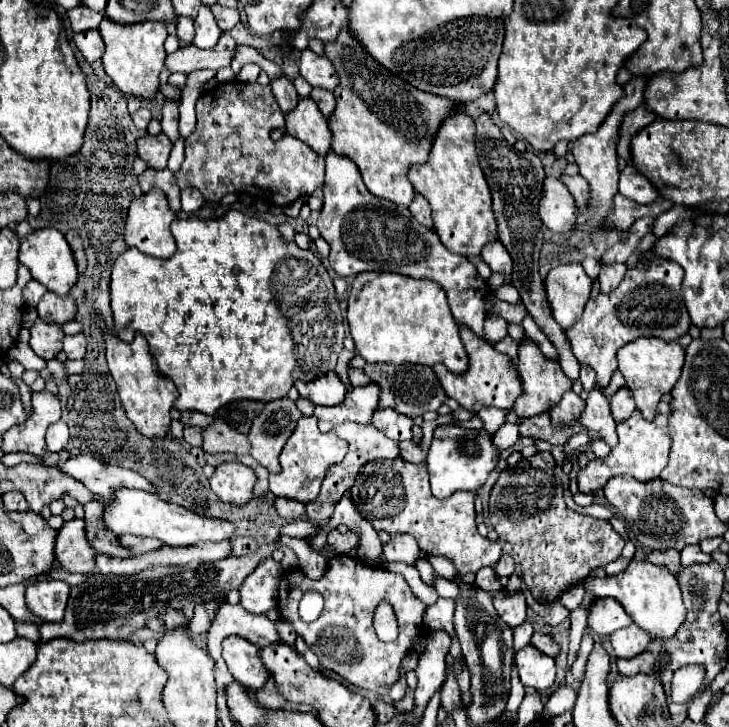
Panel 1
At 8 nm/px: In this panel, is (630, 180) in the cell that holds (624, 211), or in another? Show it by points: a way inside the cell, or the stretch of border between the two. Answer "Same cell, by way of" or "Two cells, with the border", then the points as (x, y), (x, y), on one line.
Two cells, with the border (618, 193), (621, 193), (629, 200), (634, 200), (644, 205), (652, 204), (660, 197)

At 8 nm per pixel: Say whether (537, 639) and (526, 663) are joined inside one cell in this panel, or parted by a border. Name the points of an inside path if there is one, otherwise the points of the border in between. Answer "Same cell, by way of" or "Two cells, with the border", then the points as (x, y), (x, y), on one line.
Two cells, with the border (530, 645), (534, 646), (534, 649), (540, 650), (543, 654), (547, 654), (547, 656), (556, 657)

